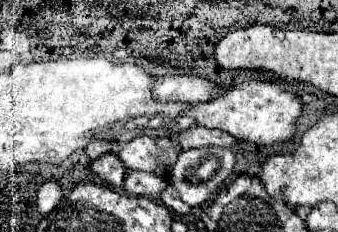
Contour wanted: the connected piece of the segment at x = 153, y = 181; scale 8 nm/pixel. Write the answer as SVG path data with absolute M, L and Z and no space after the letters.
M128 171L126 179L124 179L124 189L130 195L160 199L160 191L164 191L164 187L168 187L168 181L160 179L158 175L152 175L152 173Z

